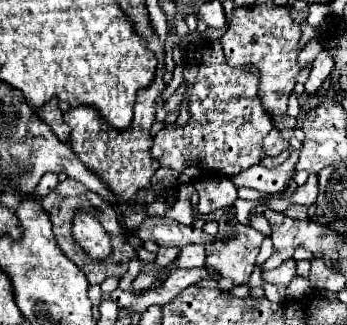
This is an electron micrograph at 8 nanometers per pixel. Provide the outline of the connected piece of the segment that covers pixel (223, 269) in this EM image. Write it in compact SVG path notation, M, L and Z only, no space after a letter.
M223 218L219 222L229 222L229 238L215 240L213 244L205 246L205 264L211 266L221 278L233 280L235 286L247 284L255 268L255 258L259 254L263 234L251 226L239 224L237 218Z

